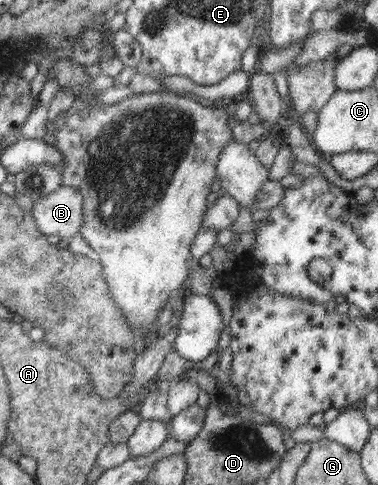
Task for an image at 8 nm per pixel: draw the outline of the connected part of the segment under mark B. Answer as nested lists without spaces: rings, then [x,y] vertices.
[[[62,185],[34,201],[30,213],[40,233],[72,239],[83,224],[83,197],[78,189]]]

